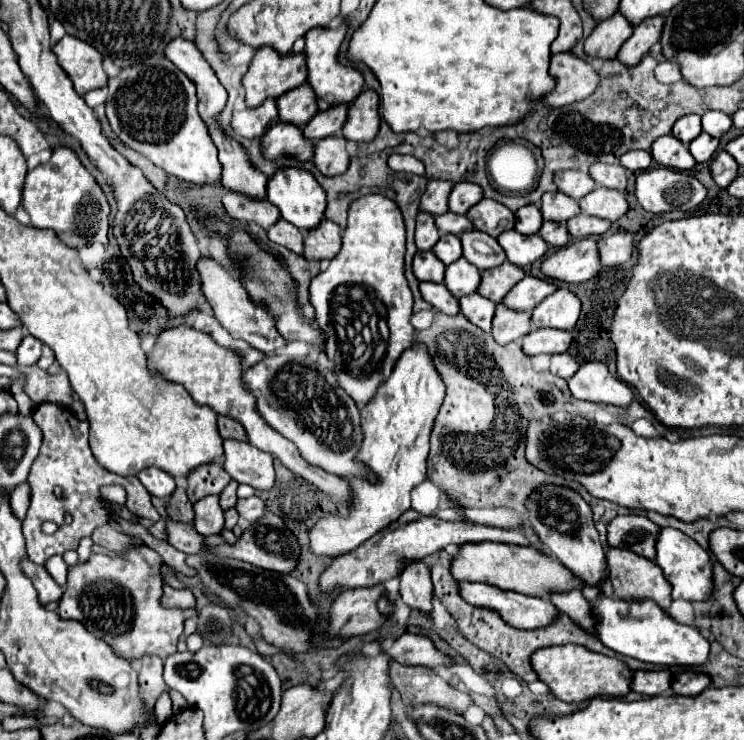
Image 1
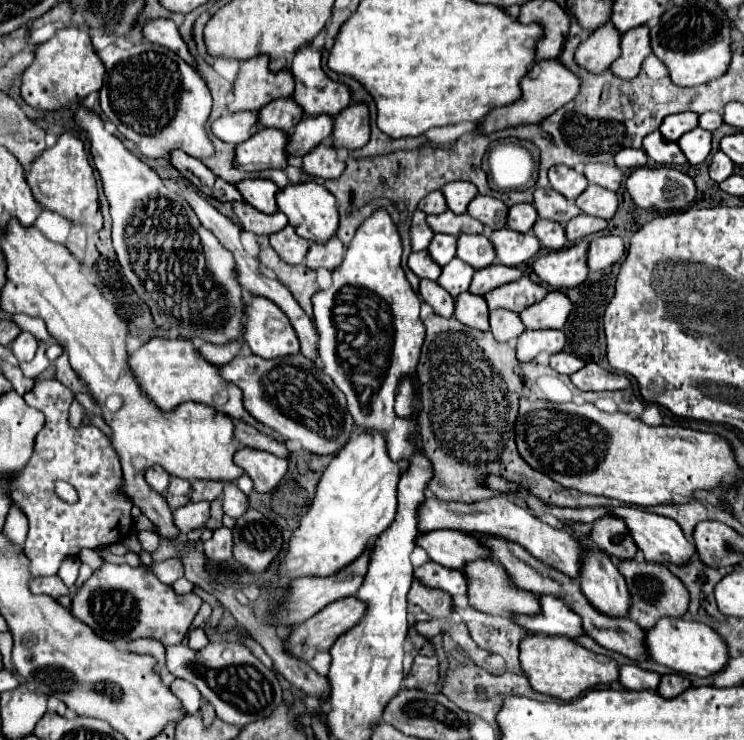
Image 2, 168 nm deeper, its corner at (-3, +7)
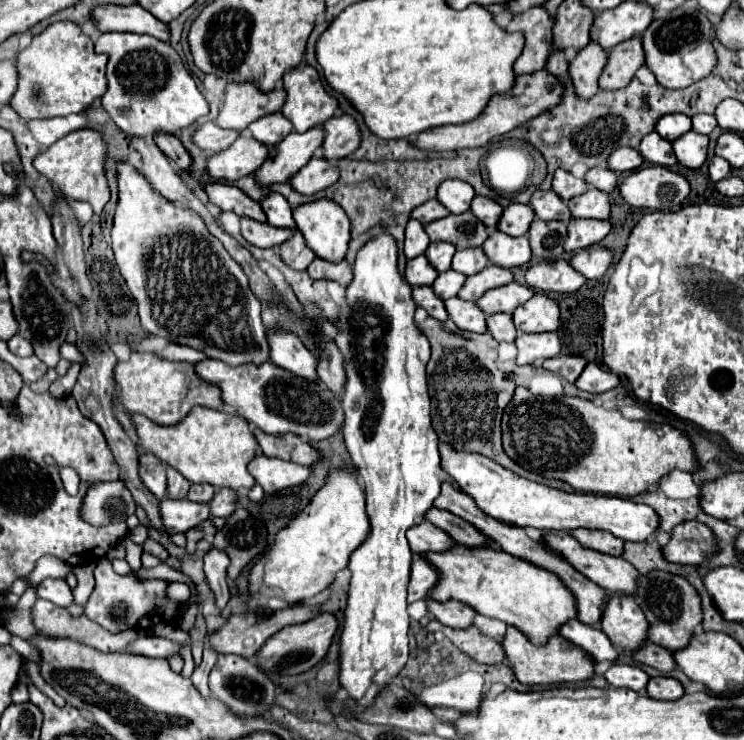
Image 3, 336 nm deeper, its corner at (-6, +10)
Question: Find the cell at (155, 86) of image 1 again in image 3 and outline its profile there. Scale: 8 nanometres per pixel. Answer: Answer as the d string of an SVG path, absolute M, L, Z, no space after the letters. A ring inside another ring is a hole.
M105 32L95 42L95 50L109 56L107 92L101 98L103 108L125 134L135 138L151 138L157 132L179 134L209 114L209 102L171 44L143 34Z

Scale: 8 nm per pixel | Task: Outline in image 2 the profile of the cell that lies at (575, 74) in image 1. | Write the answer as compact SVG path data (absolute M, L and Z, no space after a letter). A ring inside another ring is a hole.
M554 59L554 61L542 61L542 63L532 65L530 71L526 73L526 77L522 77L520 87L522 87L522 97L516 103L510 103L502 109L500 107L492 109L478 125L478 129L476 129L478 135L482 135L482 133L490 135L490 133L514 127L514 125L528 125L528 123L538 123L538 121L546 119L550 113L558 111L562 105L566 105L568 101L572 101L576 97L578 79L568 69L564 69L564 65L558 59Z

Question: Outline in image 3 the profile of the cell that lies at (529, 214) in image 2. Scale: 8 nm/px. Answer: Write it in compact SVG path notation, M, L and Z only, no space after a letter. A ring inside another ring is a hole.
M511 204L503 210L503 216L501 216L497 228L509 236L523 236L523 234L527 234L533 218L535 218L535 214L533 214L531 206Z

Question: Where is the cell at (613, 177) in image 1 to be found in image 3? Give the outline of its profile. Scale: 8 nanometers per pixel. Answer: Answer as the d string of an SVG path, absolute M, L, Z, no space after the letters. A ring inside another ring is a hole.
M591 168L585 174L585 182L597 190L603 192L613 192L613 188L617 186L617 172L609 170L609 168Z

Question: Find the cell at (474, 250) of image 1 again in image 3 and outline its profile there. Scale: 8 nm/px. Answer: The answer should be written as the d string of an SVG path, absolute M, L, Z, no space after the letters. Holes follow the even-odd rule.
M473 248L473 250L457 250L453 256L451 268L465 276L473 276L473 274L481 272L487 264L489 264L489 260L485 258L483 248Z

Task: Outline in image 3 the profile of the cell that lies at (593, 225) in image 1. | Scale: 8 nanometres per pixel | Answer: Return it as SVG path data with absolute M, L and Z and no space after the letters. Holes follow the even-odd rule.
M571 218L567 230L569 230L569 236L565 240L565 250L567 252L577 252L577 250L583 250L591 244L601 242L609 234L611 224L609 224L609 220Z

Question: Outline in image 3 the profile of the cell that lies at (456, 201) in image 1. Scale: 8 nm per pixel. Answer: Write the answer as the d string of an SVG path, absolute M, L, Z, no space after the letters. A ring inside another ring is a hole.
M445 180L437 190L437 200L451 210L451 214L461 214L469 210L471 200L475 198L473 186L461 180Z

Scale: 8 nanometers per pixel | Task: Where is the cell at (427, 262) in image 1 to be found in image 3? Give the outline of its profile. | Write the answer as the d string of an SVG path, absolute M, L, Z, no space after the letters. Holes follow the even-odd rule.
M421 254L417 258L411 258L407 262L407 270L405 270L405 280L411 286L429 286L433 284L433 280L437 278L437 270L433 270L433 266L429 266L429 260Z

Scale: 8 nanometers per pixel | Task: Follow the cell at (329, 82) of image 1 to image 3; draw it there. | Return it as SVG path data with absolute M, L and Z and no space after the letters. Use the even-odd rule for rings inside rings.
M309 64L289 70L283 76L283 88L287 90L287 102L281 112L293 122L297 132L321 126L339 110L337 98L323 88L317 70Z

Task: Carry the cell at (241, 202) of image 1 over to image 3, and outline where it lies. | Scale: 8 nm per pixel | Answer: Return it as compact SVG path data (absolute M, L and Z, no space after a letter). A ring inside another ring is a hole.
M241 218L241 234L243 238L259 248L275 248L289 240L293 230L277 230L267 222L257 222L253 218Z

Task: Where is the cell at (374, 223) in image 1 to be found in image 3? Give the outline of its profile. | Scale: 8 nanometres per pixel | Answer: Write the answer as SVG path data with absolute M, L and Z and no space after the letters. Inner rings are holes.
M383 232L371 240L367 240L361 250L357 252L355 264L353 264L353 280L347 286L345 292L345 304L339 306L339 318L337 318L337 334L335 334L335 344L343 354L345 360L345 394L341 396L343 400L343 410L345 410L345 424L343 424L343 436L345 436L345 444L347 450L355 462L355 466L359 468L359 474L365 480L365 494L367 494L367 514L371 520L371 534L369 538L351 554L349 560L349 568L353 572L351 578L351 588L349 588L349 602L347 602L347 610L345 610L345 624L343 624L343 632L341 632L341 640L339 640L339 656L341 656L341 672L339 672L339 682L345 688L345 692L349 694L349 698L353 698L357 702L357 706L369 706L369 702L373 702L373 698L377 698L377 690L383 690L405 666L407 662L407 632L409 632L409 614L407 614L407 584L409 584L409 570L411 570L411 562L413 562L413 554L409 548L409 542L405 538L405 532L411 526L421 524L421 520L425 520L427 510L433 506L437 494L441 492L441 456L439 456L439 440L435 430L431 428L431 414L429 414L429 392L427 392L427 376L425 376L425 366L429 362L429 340L425 338L425 334L421 334L421 330L417 328L413 316L415 316L415 302L411 298L411 286L405 282L405 278L399 274L397 270L397 242L391 234Z

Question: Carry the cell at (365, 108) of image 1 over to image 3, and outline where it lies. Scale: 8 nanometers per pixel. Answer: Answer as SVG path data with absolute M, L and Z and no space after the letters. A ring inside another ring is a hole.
M337 114L325 122L323 156L327 160L345 158L361 146L361 130L351 114Z

